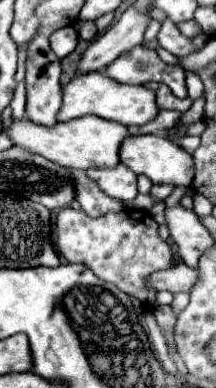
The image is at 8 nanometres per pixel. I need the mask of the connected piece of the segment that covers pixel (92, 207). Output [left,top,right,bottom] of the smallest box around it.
[71,170,125,218]

